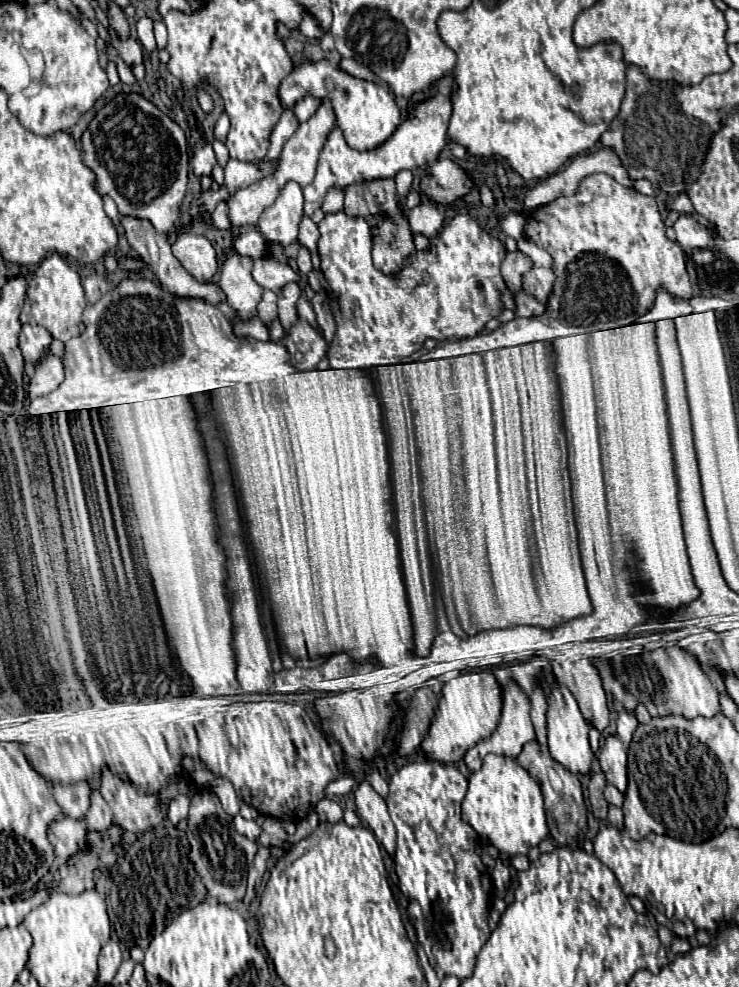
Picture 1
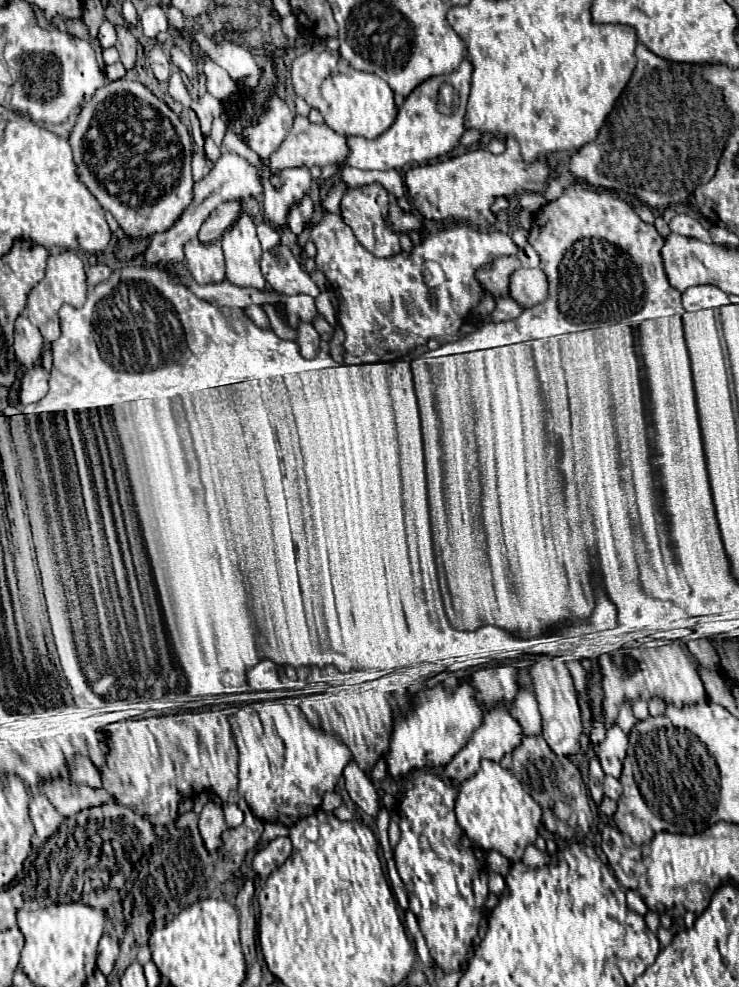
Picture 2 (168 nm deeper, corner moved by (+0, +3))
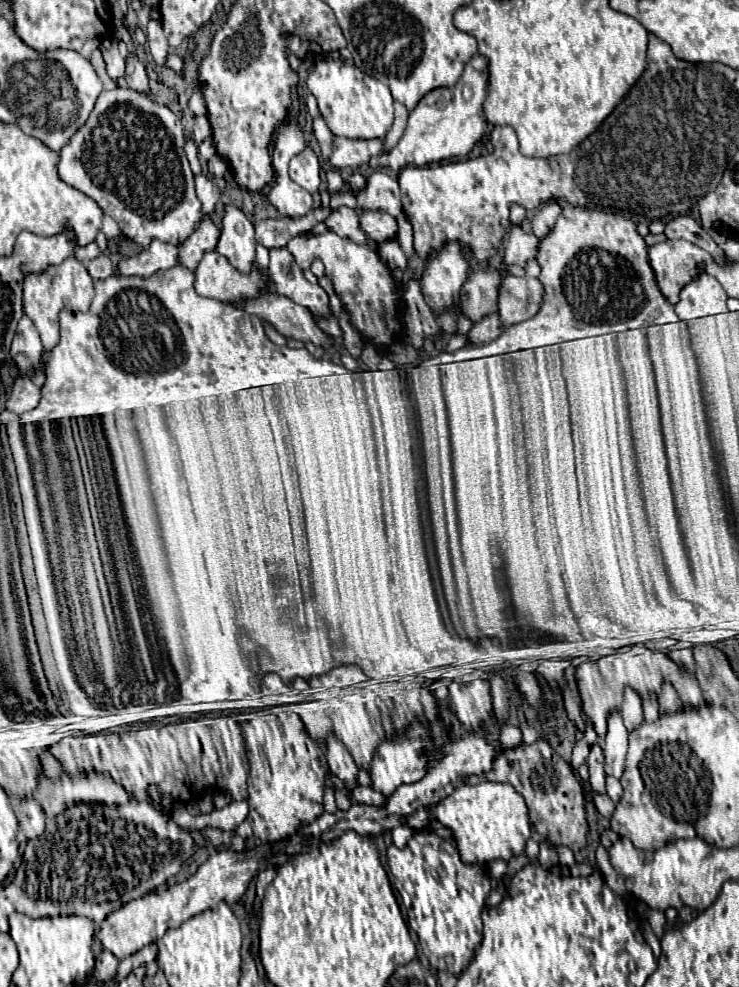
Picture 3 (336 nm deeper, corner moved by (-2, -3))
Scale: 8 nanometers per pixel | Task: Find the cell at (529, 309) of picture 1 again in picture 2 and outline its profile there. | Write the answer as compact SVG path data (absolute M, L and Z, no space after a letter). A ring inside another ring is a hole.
M498 297L496 299L496 309L492 311L492 321L516 319L522 311L524 311L524 307L520 303L516 303L512 297Z

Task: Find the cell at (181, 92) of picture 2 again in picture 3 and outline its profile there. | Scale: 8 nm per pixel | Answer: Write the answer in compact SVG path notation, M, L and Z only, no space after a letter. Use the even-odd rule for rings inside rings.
M150 19L146 35L148 35L148 45L150 45L154 61L164 65L164 61L168 57L168 41L166 41L166 35L162 31L162 23L156 19Z

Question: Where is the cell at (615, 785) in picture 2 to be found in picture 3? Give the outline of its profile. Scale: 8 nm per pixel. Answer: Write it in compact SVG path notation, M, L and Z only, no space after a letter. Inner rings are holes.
M606 777L606 793L608 793L608 797L614 803L620 801L620 797L622 797L622 785L620 785L620 781L616 777Z

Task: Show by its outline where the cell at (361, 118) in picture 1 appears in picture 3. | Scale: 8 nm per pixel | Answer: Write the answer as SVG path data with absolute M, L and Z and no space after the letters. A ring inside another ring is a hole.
M320 59L308 71L308 89L316 97L326 125L338 137L384 139L392 127L394 107L388 85L380 83L378 79L372 79L370 75L364 75L356 65Z

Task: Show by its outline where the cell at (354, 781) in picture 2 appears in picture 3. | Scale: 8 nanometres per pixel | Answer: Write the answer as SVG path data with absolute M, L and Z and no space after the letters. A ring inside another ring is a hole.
M328 733L326 737L326 761L330 771L336 773L348 787L356 785L358 767L352 755L348 755L348 749L344 747L344 743L340 743L340 739L336 739L334 733Z

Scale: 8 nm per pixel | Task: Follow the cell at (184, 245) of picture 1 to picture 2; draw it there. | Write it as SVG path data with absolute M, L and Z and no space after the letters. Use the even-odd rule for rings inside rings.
M198 239L184 245L186 265L192 277L200 283L218 283L224 279L224 257L218 243L202 243Z

